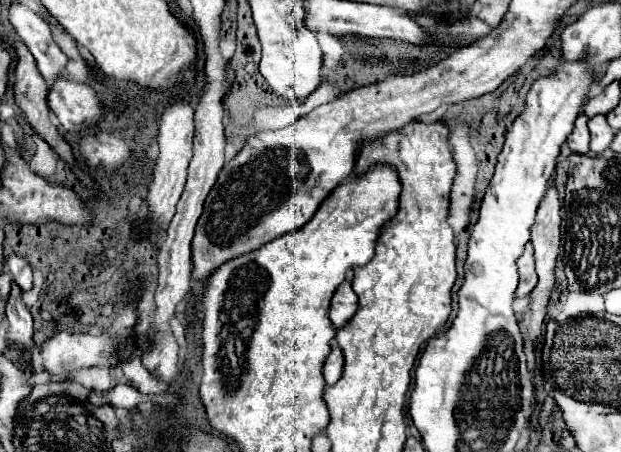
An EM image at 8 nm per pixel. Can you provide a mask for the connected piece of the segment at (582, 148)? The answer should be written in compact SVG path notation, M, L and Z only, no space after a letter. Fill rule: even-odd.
M579 115L575 121L573 133L567 137L567 145L575 153L589 153L589 129L587 129L587 115Z

